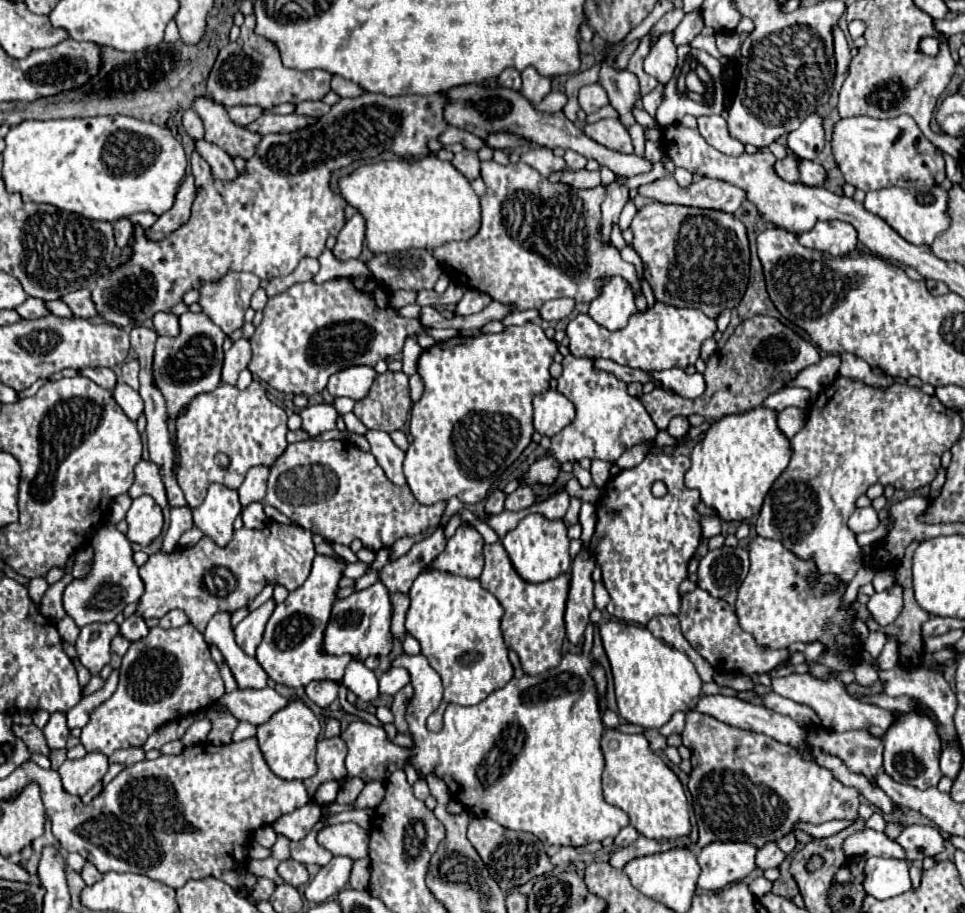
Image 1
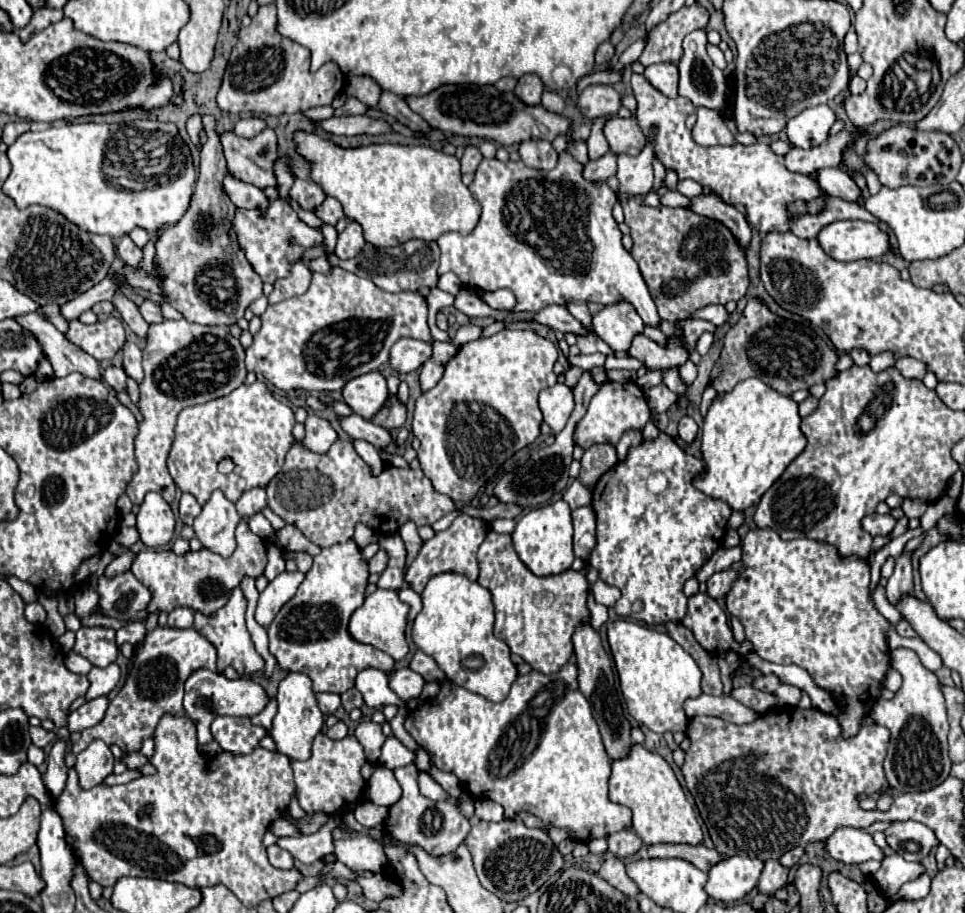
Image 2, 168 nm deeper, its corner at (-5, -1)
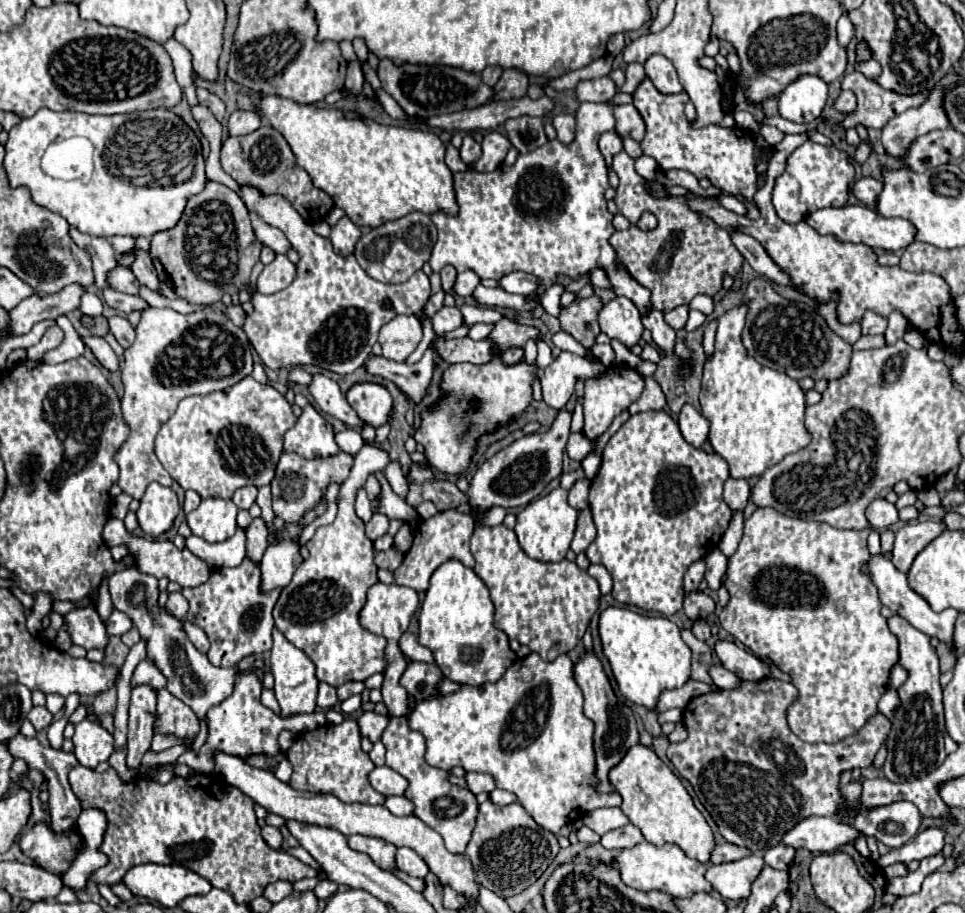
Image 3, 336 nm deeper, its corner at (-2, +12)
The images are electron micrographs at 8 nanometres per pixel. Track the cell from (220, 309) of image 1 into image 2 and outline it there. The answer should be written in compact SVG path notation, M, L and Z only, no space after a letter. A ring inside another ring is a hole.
M203 115L203 127L209 139L201 147L201 167L193 201L179 225L165 229L157 237L153 277L163 287L165 301L181 311L187 321L199 325L233 325L243 317L249 303L261 297L263 281L247 261L231 225L237 207L223 189L227 167L219 133L215 131L215 115Z

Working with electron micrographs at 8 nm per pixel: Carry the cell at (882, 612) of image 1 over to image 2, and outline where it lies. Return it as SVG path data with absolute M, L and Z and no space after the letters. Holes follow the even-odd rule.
M903 551L899 557L897 557L897 563L895 563L895 571L893 575L889 577L889 583L887 583L887 597L889 601L895 605L895 601L899 601L899 597L903 593L911 593L913 591L913 573L911 573L911 555L913 551Z

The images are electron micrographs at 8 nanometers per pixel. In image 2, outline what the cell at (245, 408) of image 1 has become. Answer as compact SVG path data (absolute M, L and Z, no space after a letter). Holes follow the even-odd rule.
M265 383L241 385L227 397L187 407L177 417L175 441L167 455L167 469L183 493L191 493L205 505L213 491L221 491L229 501L237 501L253 487L265 487L283 467L285 455L293 445L293 411L277 401ZM229 457L235 463L231 473L219 473L217 463Z

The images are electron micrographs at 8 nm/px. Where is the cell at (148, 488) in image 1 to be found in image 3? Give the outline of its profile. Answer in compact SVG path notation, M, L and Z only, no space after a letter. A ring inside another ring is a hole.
M146 308L142 312L140 324L136 328L136 342L124 352L126 364L122 368L122 384L124 384L124 398L122 398L122 414L126 424L130 426L130 436L124 446L116 454L116 462L120 466L118 486L122 492L130 494L132 498L140 500L146 486L150 482L160 482L162 486L172 486L170 474L158 462L154 454L154 438L160 432L162 424L176 412L176 406L182 398L194 394L210 394L234 386L242 378L252 372L252 346L242 328L234 326L220 308L202 308L192 314L180 314L172 308Z

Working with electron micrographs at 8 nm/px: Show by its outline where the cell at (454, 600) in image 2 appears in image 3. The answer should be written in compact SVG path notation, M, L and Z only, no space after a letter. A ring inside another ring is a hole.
M448 560L430 578L430 588L418 612L418 642L432 650L444 678L470 686L498 682L516 660L516 654L508 646L508 636L494 628L492 618L494 606L486 584L472 568L458 560Z

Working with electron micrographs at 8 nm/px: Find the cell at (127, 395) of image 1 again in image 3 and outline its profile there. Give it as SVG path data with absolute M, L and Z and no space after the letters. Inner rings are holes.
M92 336L92 338L84 338L84 344L90 346L90 350L94 352L94 356L98 358L98 362L110 370L110 372L116 372L118 370L118 358L114 354L114 350L108 346L108 342L104 338L98 338L98 336Z

